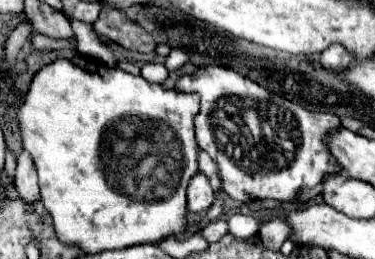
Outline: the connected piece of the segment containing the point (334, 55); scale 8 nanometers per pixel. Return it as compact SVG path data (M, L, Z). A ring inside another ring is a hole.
M331 44L329 48L325 48L325 52L321 52L319 60L325 68L337 70L337 68L345 68L351 64L353 52L345 52L345 48L341 48L339 44Z

